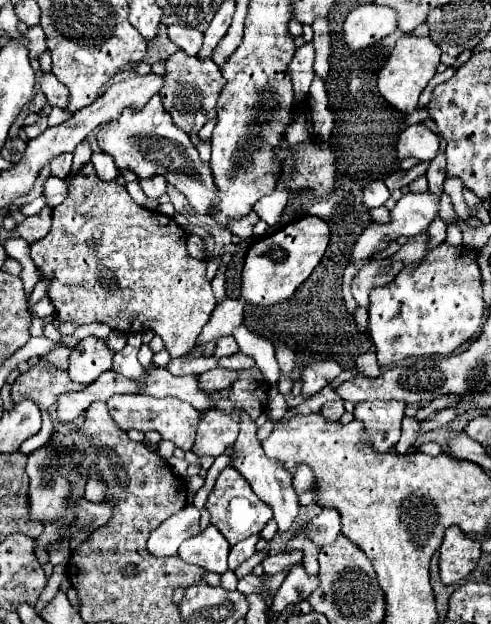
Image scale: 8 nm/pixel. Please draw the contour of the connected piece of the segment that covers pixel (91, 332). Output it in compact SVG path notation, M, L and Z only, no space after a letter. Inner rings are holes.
M94 322L78 326L78 330L76 330L72 336L74 336L74 338L80 338L80 340L82 340L82 338L88 338L88 336L105 339L111 331L112 329L107 324Z

